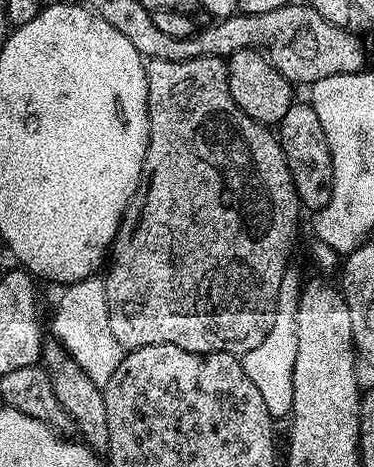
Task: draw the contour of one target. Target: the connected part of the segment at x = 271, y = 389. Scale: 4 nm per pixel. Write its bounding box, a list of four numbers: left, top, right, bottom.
[242,267,305,418]

